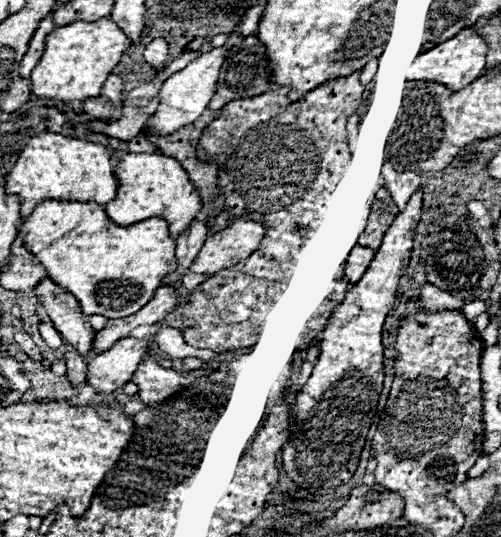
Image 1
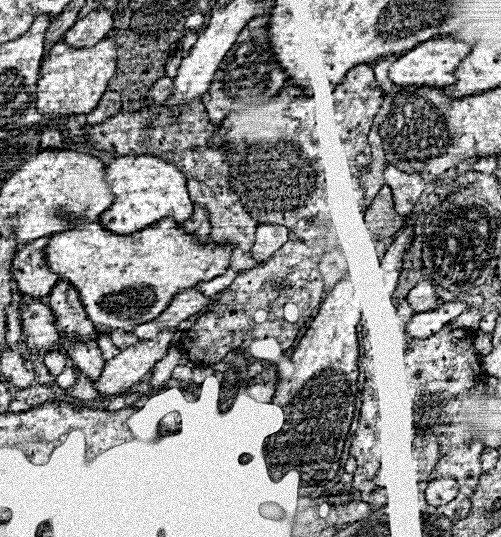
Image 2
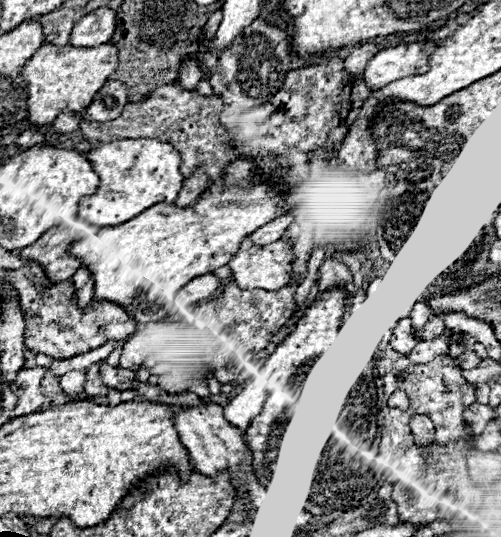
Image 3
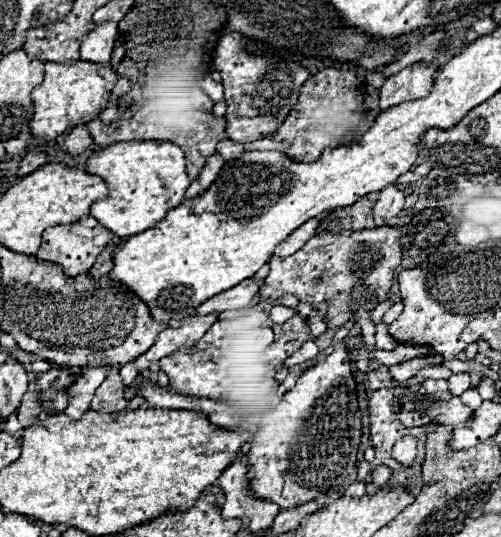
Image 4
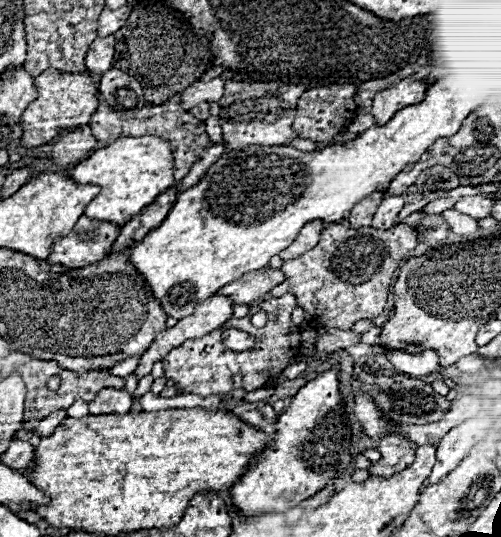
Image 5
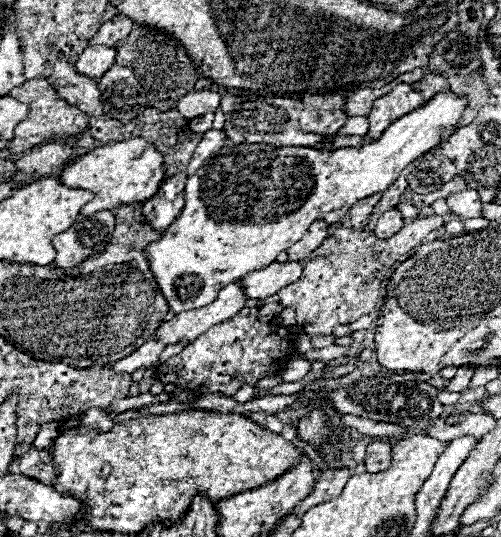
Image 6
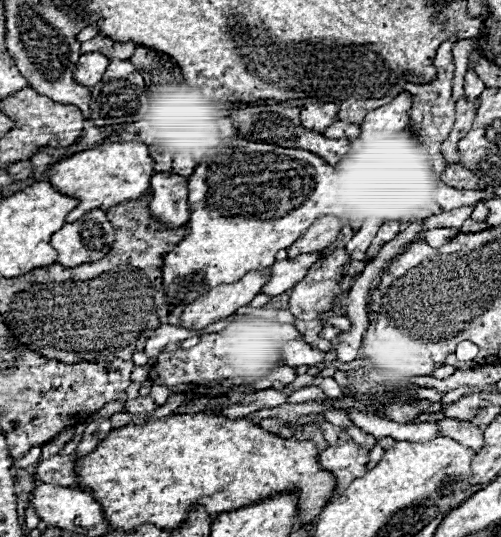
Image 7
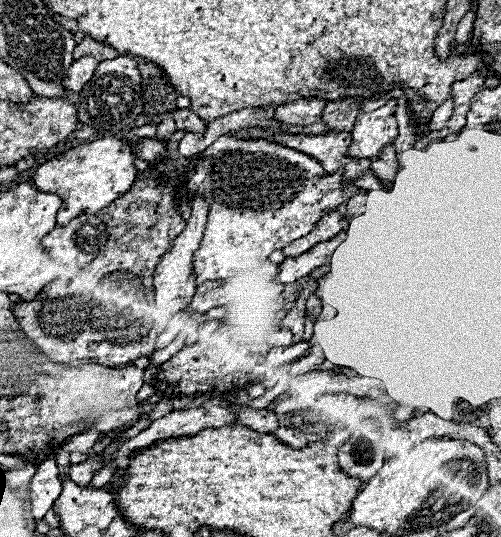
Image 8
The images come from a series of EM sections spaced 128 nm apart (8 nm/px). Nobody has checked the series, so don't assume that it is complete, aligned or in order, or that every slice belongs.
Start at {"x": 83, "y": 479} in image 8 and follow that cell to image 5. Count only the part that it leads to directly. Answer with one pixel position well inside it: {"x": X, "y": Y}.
{"x": 20, "y": 456}

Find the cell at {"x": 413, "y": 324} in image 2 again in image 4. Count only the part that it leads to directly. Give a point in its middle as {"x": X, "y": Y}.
{"x": 386, "y": 342}

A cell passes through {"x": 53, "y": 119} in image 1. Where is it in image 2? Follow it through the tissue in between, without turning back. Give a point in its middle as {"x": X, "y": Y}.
{"x": 50, "y": 139}

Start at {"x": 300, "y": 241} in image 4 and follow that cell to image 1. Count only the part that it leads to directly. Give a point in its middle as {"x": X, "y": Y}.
{"x": 238, "y": 243}

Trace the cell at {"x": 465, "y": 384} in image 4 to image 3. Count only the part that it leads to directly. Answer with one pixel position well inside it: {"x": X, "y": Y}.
{"x": 487, "y": 371}

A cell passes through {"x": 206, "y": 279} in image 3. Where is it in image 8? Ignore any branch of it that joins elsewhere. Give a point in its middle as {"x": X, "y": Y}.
{"x": 291, "y": 268}

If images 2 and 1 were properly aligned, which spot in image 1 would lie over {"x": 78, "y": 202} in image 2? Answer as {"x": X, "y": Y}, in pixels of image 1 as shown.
{"x": 77, "y": 197}

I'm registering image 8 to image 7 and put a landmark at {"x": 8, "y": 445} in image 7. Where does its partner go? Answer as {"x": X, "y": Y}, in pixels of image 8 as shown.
{"x": 14, "y": 449}

